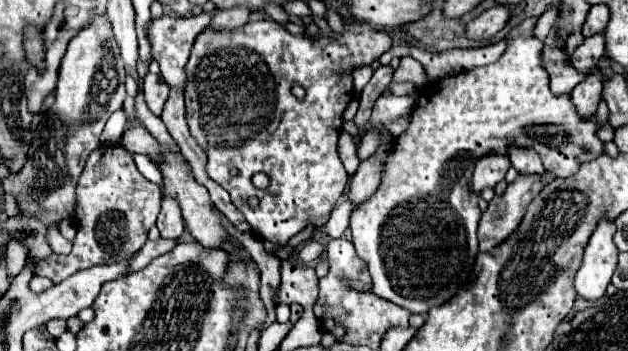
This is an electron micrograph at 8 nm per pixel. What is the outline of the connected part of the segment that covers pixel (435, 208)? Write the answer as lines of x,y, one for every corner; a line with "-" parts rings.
525,18
519,26
511,28
511,32
507,34
507,48
503,52
503,56
493,62
493,64
487,64
487,66
477,66
475,70
469,70
469,72
461,72
457,76
447,76
443,80
437,80
433,84
427,84
419,98
417,98
417,106
411,114
411,126
407,128
405,134
401,134
397,138
397,148
391,156
391,160
385,164
385,170
383,170
383,178
381,178
381,186
379,190
373,194
373,198
369,198
367,202
363,202
361,206
353,208
351,212
351,222
349,222
349,228
351,228
351,234
353,234
353,244
355,244
355,250
357,250
357,256
367,264
369,268
369,274
371,274
371,282
373,282
373,292
389,302
395,302
397,306
403,306
405,310
409,310
411,314
427,314
435,304
445,304
449,302
463,286
467,280
471,280
471,274
473,274
473,264
475,264
475,258
479,254
477,246
477,222
479,222
479,208
477,208
477,196
471,192
471,174
473,174
473,168
477,164
479,158
483,158
485,154
495,154
497,150
509,150
511,144
515,142
515,146
519,148
531,148
535,150
541,160
543,160
543,166
547,172
559,176
559,178
569,178
571,174
577,174
579,166
587,160
593,160
597,156
603,154
603,142
597,138
597,130
599,126
595,124
595,118
591,120
581,120
579,114
575,112
573,104
571,104
571,98
569,94
563,94
563,96
553,96
551,90
549,90
549,78
547,78
547,70
543,70
543,64
541,64
541,52
543,52
544,42
535,38
533,34
533,28
535,28
535,22
539,18

